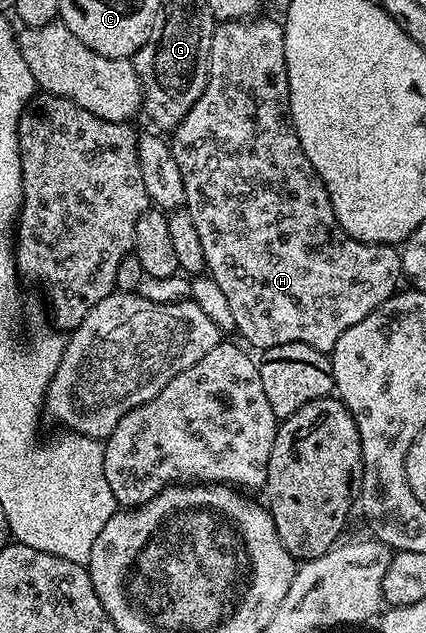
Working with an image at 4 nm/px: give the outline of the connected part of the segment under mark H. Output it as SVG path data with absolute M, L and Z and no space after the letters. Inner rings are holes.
M261 17L245 21L224 21L215 28L210 48L210 74L204 91L200 99L196 99L192 111L188 111L188 115L184 115L182 122L172 130L171 137L174 138L169 138L168 144L176 159L176 167L184 179L186 192L184 208L189 211L196 223L196 232L200 235L200 247L204 247L208 275L228 298L228 307L232 307L234 329L243 337L241 340L247 346L255 345L255 350L258 351L284 343L304 343L308 347L329 354L336 339L340 339L340 335L344 335L348 327L360 323L360 319L364 319L373 309L380 307L389 297L399 292L398 280L401 282L404 277L402 255L393 245L365 245L363 241L352 239L352 235L348 235L334 217L326 184L312 167L308 155L304 155L304 147L300 147L300 139L296 135L294 124L290 122L290 84L284 51L285 28L279 22L277 25L276 22Z

